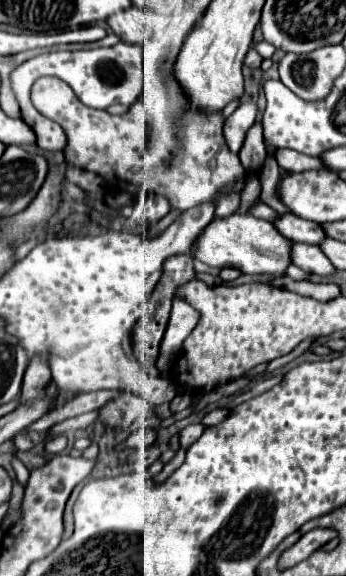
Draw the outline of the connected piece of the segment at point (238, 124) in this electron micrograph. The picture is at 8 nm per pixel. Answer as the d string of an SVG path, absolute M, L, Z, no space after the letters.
M242 102L236 108L236 112L226 120L224 138L226 138L226 144L232 154L240 152L240 148L244 144L244 136L246 136L248 128L254 124L254 118L256 118L256 104Z

